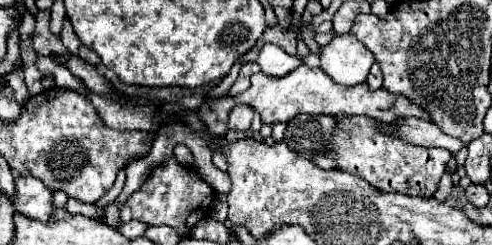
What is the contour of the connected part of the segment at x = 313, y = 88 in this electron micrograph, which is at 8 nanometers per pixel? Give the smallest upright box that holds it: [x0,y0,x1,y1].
[198,64,430,136]

